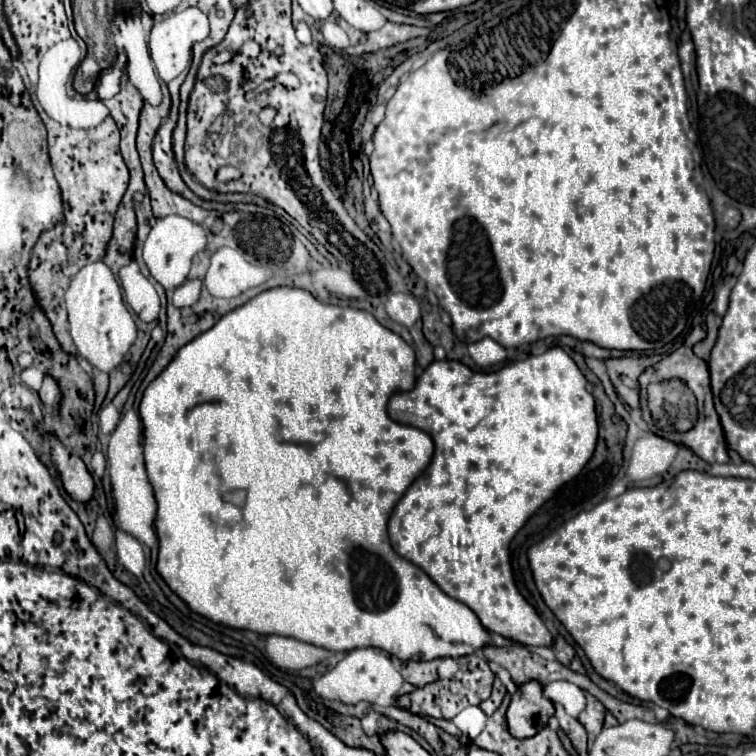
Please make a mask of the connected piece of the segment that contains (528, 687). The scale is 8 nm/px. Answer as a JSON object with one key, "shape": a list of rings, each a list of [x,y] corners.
{"shape":[[[526,682],[512,696],[506,718],[512,736],[528,738],[544,728],[552,714],[554,704],[544,696],[542,686],[538,682]]]}

